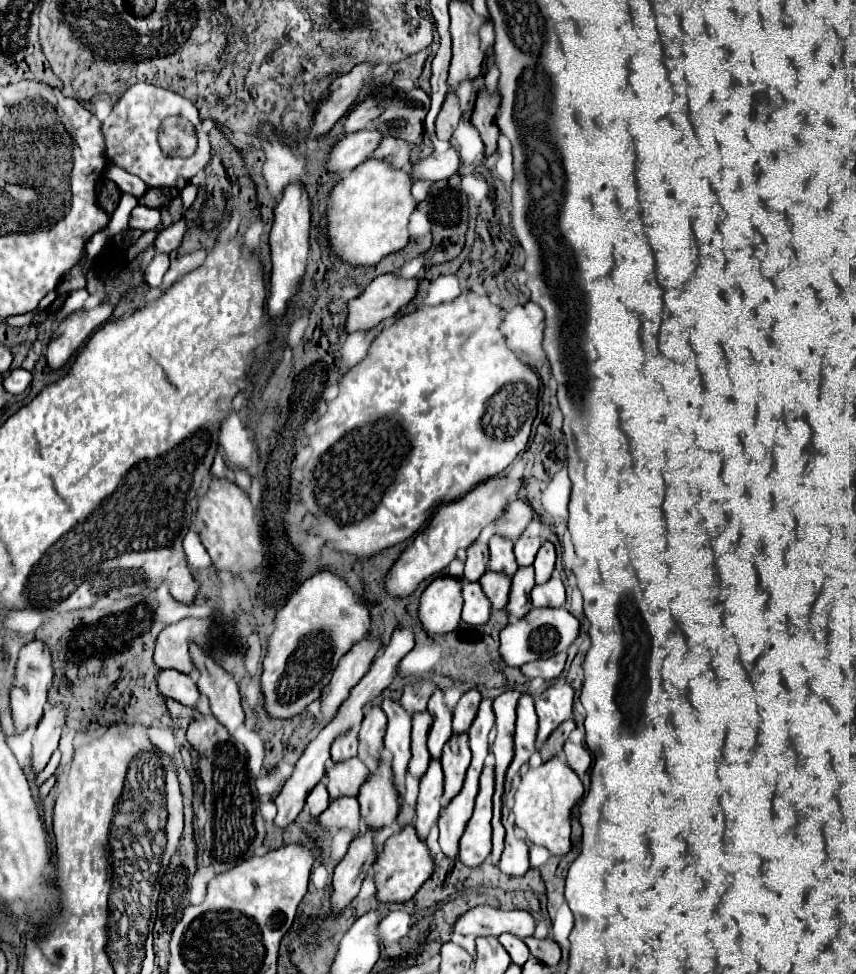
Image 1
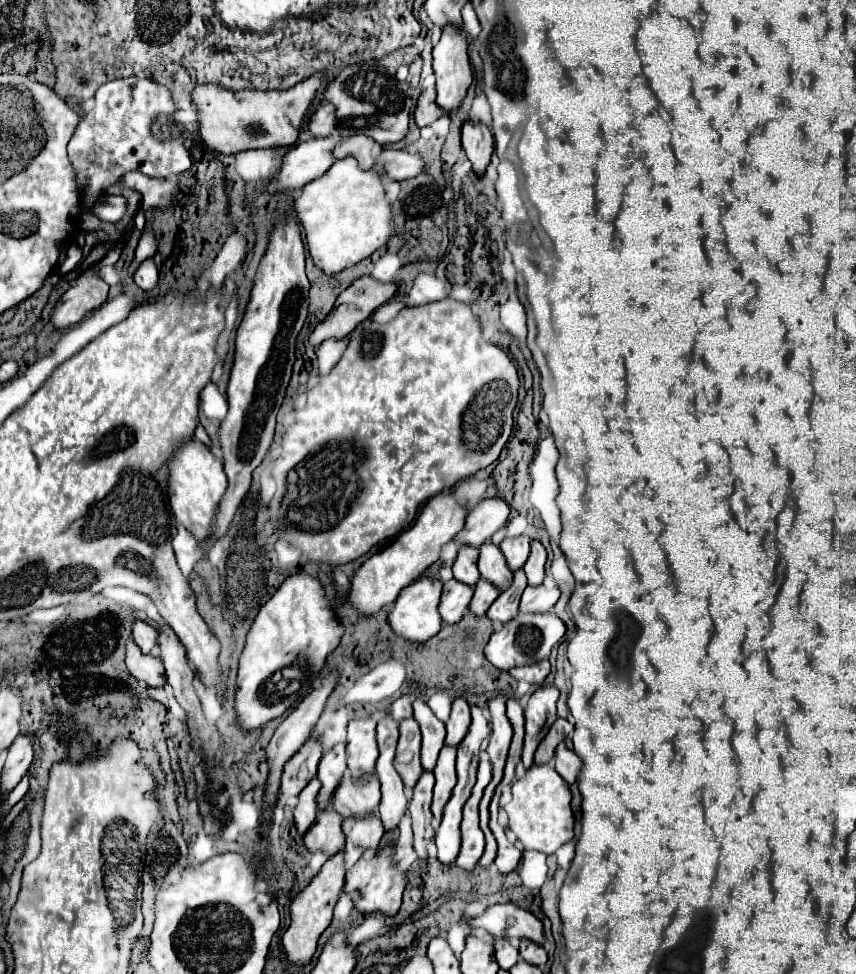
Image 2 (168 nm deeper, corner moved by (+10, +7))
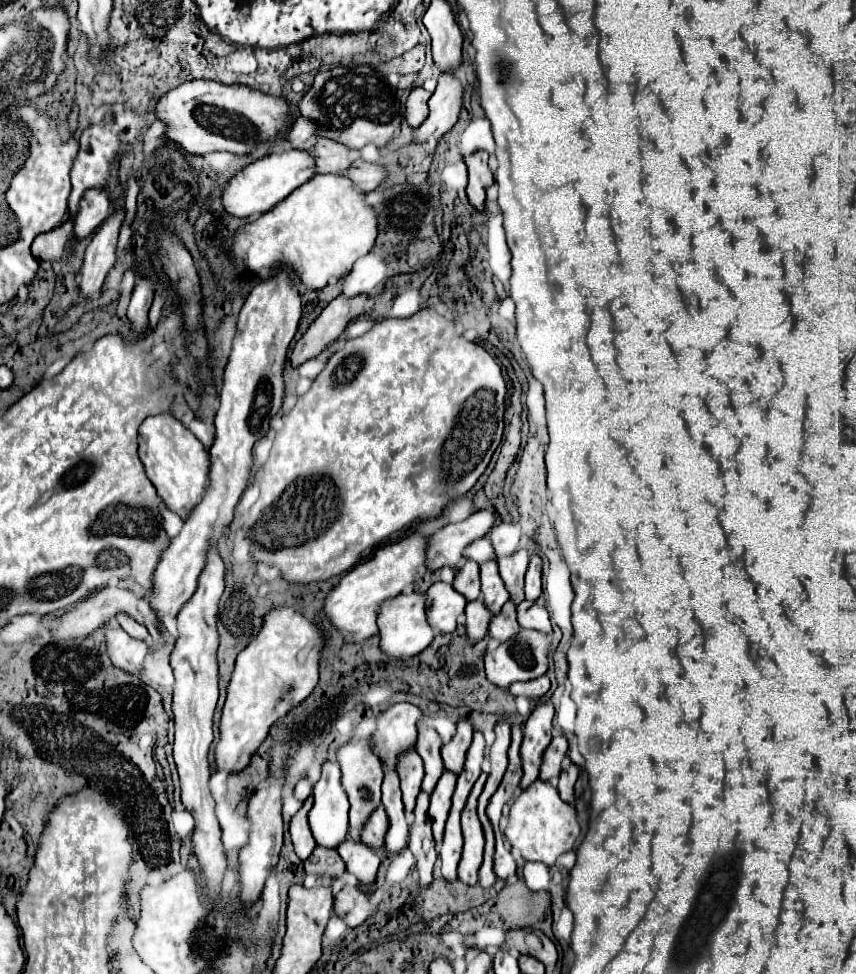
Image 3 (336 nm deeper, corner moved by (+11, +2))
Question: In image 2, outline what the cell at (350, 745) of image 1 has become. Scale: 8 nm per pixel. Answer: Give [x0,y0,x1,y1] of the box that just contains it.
[318,745,346,809]

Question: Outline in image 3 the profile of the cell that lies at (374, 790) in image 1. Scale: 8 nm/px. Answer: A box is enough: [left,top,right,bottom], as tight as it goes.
[337,840,379,884]

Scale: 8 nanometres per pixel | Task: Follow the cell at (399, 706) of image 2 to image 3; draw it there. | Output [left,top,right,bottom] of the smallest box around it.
[371,702,423,766]

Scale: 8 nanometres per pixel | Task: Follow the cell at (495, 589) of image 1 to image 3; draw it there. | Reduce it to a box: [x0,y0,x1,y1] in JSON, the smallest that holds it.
[465,600,491,644]

